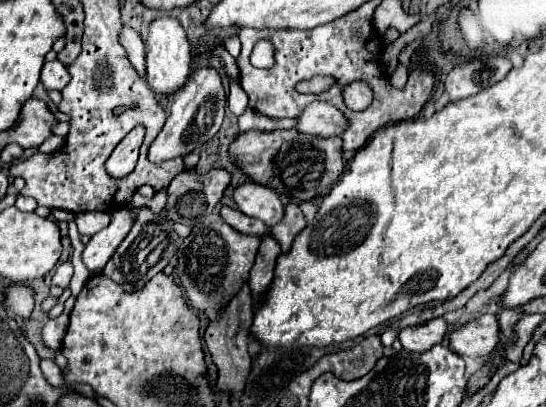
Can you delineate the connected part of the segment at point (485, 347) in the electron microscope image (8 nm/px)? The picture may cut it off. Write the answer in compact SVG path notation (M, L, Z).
M483 314L481 318L463 324L451 334L451 350L459 356L485 358L489 356L501 340L501 330L495 314Z

